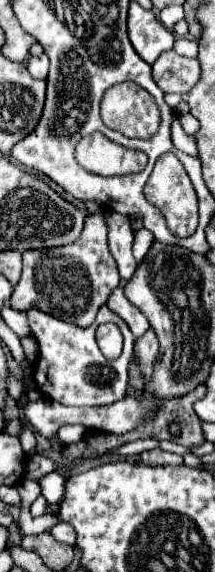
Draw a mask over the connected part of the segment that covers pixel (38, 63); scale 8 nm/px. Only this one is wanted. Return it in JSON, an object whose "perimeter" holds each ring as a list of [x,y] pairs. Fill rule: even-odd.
{"perimeter":[[[46,54],[30,56],[26,68],[28,68],[32,78],[46,78],[46,74],[48,74],[48,56]]]}

